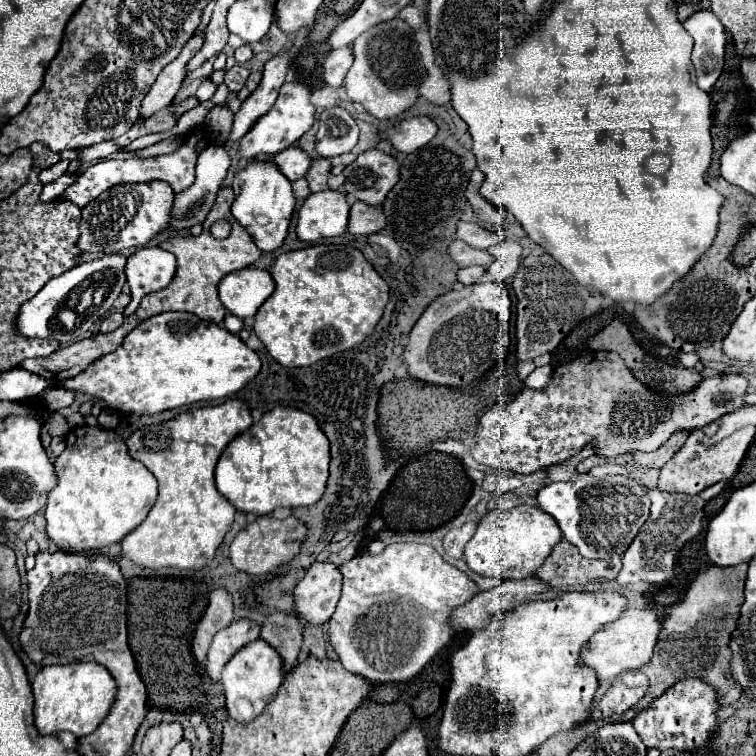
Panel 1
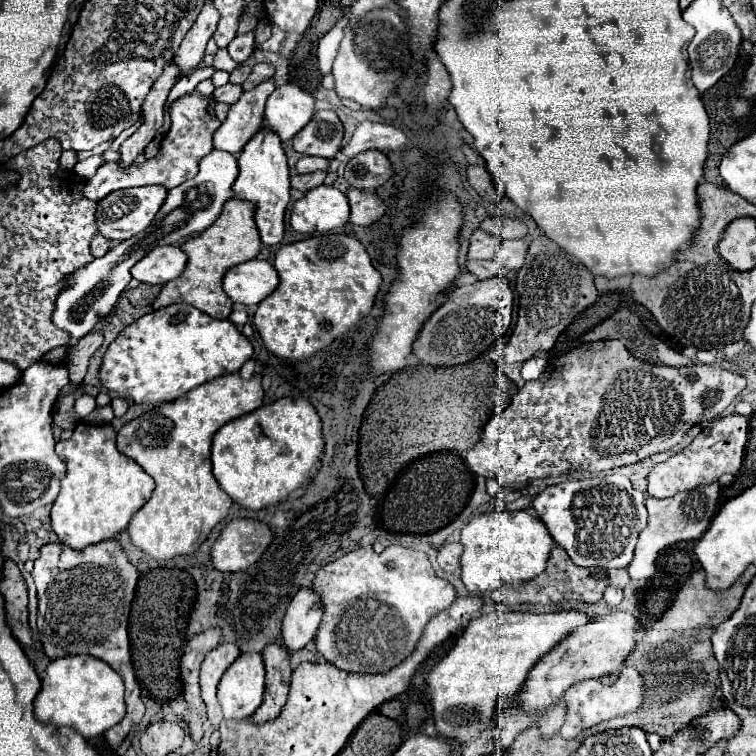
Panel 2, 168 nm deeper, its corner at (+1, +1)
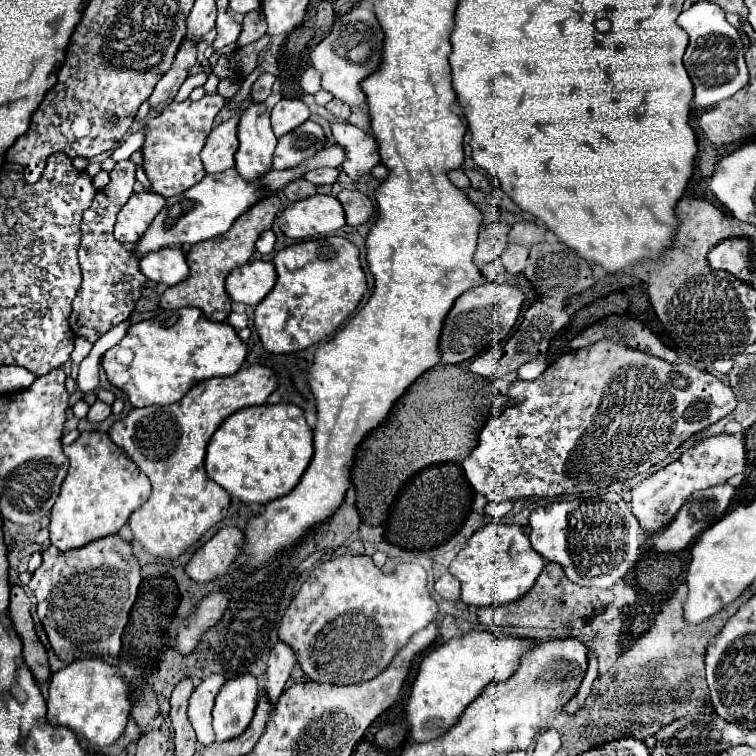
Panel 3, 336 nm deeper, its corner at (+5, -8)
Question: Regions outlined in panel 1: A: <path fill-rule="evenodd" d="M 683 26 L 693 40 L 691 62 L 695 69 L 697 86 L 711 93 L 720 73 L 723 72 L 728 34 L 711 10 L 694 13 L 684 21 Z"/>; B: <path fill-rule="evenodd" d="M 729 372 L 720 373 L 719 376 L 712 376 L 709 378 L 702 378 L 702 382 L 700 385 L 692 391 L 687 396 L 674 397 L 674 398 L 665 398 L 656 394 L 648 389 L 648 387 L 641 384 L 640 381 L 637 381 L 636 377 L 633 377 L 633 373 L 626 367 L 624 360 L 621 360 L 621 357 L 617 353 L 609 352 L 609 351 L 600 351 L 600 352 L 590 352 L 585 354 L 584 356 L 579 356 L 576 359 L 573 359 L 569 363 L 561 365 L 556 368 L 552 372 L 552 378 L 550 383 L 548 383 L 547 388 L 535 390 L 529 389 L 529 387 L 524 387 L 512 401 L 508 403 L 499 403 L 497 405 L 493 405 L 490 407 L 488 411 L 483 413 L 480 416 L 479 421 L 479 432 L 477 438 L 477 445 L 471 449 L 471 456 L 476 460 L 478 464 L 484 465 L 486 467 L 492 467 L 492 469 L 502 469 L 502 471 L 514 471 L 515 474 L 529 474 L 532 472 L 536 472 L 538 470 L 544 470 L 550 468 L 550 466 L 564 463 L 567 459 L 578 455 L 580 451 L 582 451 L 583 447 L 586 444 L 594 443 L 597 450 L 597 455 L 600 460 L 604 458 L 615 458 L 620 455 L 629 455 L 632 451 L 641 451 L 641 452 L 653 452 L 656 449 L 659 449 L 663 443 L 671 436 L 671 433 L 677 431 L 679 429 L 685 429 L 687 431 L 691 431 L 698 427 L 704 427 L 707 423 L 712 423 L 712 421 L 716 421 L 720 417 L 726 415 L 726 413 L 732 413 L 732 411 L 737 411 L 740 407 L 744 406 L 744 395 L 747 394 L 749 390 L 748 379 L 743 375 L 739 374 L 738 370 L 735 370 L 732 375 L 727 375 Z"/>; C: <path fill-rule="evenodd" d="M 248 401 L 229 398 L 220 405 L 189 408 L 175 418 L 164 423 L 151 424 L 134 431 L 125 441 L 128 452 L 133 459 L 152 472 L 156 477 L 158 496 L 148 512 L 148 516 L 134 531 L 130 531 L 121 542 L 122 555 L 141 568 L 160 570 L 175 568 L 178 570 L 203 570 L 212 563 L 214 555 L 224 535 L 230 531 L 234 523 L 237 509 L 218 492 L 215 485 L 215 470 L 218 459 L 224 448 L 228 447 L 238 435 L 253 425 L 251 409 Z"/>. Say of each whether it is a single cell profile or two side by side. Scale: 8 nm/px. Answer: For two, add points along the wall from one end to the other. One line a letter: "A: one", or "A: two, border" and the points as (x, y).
A: one
B: one
C: one

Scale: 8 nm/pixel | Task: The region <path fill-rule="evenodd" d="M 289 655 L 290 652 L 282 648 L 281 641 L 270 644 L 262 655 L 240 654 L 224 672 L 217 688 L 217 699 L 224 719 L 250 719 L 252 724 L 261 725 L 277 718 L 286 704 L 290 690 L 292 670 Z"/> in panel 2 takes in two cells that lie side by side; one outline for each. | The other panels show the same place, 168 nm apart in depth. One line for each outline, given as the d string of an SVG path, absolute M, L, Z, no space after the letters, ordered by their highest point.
M281 641L270 644L270 647L262 652L266 672L265 691L263 702L250 717L252 724L261 725L277 718L286 704L292 676L289 655L290 652L282 648Z
M239 655L224 672L217 688L224 719L250 719L263 702L265 673L262 655Z

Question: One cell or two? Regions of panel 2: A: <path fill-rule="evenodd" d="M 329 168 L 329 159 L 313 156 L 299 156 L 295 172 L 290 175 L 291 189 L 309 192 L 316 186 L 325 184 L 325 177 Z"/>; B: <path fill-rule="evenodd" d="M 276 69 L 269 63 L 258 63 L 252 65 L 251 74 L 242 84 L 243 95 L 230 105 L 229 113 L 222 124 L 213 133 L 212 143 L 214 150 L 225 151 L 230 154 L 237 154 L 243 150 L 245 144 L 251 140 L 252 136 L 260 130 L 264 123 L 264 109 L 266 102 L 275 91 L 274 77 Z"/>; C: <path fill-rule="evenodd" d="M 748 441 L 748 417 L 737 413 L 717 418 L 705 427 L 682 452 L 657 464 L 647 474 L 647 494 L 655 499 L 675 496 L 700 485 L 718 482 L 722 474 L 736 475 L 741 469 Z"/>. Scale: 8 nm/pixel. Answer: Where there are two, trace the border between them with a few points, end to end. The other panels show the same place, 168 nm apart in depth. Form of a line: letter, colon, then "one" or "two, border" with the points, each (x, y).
A: two, border (326, 171), (310, 172), (295, 172)
B: two, border (273, 78), (265, 79), (244, 91)
C: one

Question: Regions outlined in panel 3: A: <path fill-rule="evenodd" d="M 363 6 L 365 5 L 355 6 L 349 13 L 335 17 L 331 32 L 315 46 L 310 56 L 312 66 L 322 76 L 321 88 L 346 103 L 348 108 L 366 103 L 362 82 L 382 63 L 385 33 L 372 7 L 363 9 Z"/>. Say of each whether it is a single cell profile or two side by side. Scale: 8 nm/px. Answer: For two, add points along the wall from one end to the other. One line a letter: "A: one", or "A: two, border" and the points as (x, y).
A: one

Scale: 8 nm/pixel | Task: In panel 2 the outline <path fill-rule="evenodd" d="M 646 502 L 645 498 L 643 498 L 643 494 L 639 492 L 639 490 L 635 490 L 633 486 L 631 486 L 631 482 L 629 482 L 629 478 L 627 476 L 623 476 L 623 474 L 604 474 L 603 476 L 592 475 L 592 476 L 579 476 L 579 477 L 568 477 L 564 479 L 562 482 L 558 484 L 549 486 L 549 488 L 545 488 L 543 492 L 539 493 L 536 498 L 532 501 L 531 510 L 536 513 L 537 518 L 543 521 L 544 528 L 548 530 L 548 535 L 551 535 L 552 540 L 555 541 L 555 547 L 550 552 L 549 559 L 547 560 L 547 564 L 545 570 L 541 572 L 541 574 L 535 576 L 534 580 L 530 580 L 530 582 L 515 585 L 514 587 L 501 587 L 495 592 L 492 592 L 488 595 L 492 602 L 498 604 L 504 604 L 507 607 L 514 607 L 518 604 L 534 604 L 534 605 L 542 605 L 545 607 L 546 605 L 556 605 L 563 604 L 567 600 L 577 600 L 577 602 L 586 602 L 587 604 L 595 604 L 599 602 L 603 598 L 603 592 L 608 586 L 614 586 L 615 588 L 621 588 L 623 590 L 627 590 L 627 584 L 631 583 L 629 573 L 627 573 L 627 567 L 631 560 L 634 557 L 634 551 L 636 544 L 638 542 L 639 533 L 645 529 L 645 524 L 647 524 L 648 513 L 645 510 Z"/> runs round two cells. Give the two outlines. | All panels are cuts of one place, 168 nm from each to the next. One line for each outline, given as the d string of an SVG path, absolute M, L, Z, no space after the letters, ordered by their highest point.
M627 476L568 477L545 488L532 501L531 510L543 521L555 545L564 548L580 568L627 569L634 557L639 533L645 529L648 513L643 494L635 490Z
M556 545L550 552L545 570L535 576L534 580L514 587L501 587L490 593L488 597L497 605L504 604L507 607L514 607L518 604L534 604L545 607L546 605L563 604L567 600L595 604L603 598L603 592L608 586L627 590L626 586L629 583L632 584L632 581L626 569L580 568L572 563L564 548Z

